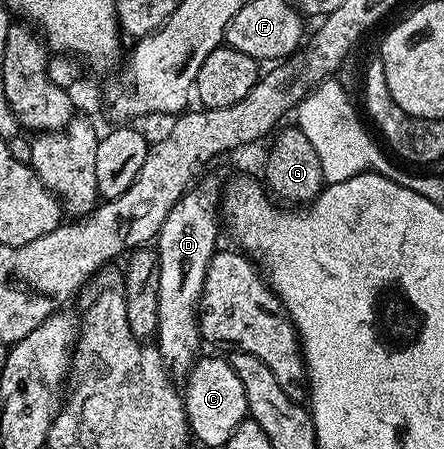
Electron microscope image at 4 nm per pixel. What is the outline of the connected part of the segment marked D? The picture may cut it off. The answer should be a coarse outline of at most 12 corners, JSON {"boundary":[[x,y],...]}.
{"boundary":[[204,176],[157,238],[157,348],[172,378],[201,350],[199,300],[221,225]]}

